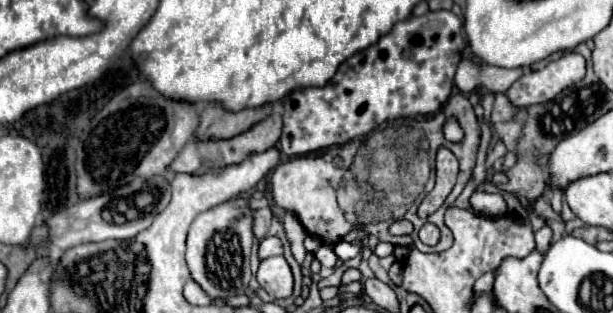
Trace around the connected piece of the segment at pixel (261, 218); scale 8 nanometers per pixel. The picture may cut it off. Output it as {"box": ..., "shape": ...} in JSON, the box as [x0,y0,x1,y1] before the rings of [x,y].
{"box":[253,207,273,239],"shape":[[[269,207],[253,211],[253,233],[262,239],[266,236],[273,218],[272,211]]]}

